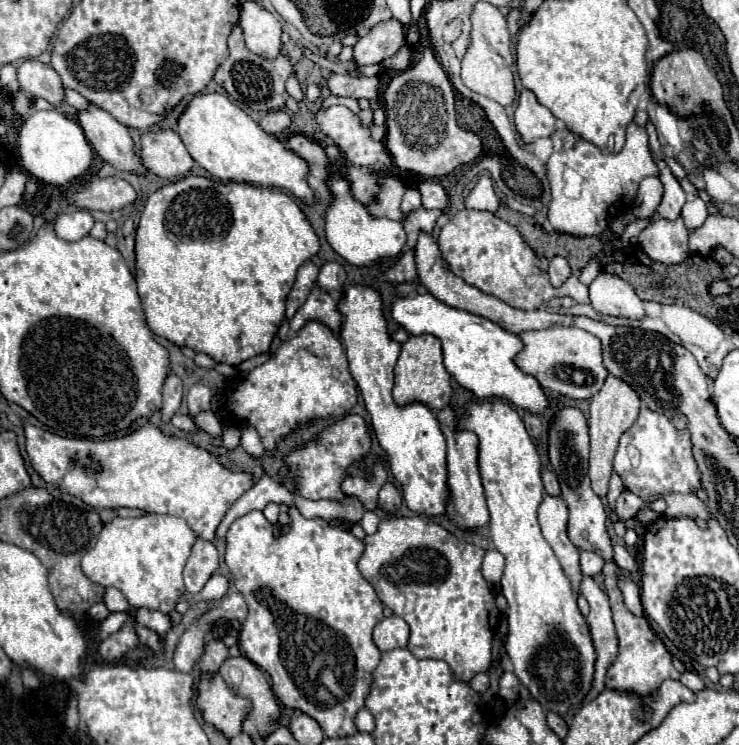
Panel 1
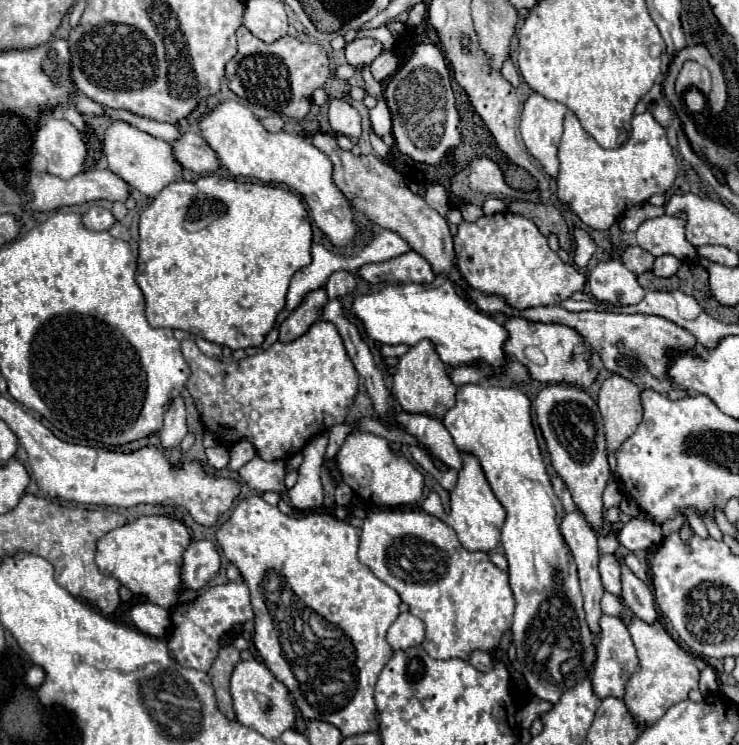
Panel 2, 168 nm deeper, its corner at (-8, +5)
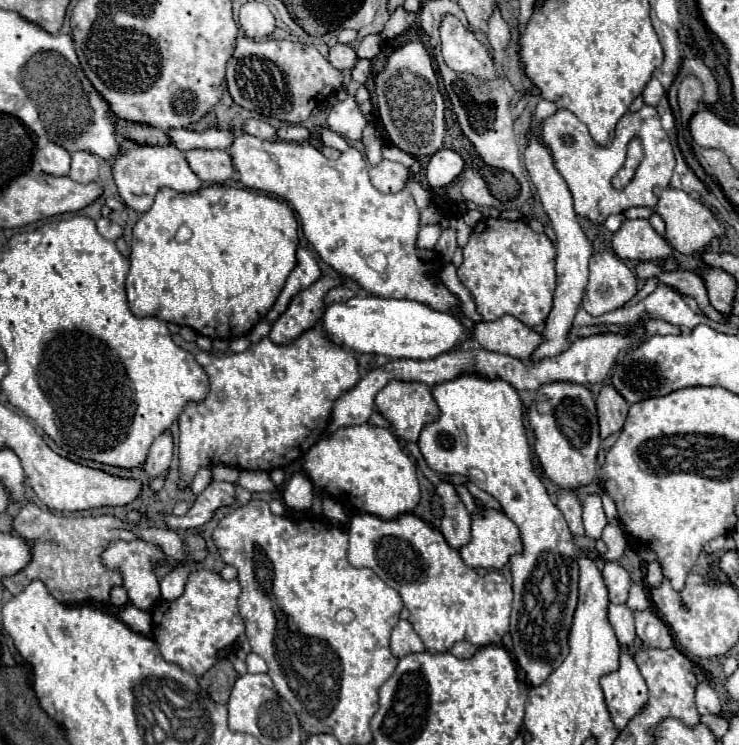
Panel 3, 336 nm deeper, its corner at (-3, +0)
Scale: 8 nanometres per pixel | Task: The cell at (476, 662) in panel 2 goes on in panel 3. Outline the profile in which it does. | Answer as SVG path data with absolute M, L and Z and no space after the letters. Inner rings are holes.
M461 641L461 643L457 643L453 649L451 649L451 653L455 655L455 657L459 657L459 659L471 659L473 655L475 655L475 647L471 645L471 643L467 643L467 641Z

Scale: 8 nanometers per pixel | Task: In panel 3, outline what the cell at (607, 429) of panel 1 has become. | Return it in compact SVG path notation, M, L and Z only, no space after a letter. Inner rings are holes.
M603 385L595 403L597 403L601 437L619 433L623 429L623 423L627 419L627 411L629 411L629 405L623 399L623 395L613 385Z

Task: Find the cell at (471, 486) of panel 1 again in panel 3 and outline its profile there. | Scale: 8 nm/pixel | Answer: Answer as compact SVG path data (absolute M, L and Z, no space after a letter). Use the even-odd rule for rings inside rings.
M475 499L475 503L479 505L479 513L471 513L471 539L467 545L463 545L459 549L459 555L473 569L479 569L479 567L501 569L503 565L507 565L509 557L513 553L519 553L519 549L521 549L519 529L503 511L487 507L479 499Z

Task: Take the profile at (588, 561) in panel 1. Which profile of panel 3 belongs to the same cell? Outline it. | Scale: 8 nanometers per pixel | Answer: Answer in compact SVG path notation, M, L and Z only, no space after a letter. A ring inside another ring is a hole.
M605 563L603 569L603 579L605 579L605 587L609 591L609 601L611 603L625 603L627 601L627 593L629 593L629 573L619 565L619 563Z

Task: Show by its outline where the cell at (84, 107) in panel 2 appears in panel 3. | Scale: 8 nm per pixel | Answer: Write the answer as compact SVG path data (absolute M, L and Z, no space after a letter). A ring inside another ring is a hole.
M113 119L115 121L115 133L119 137L125 137L125 139L131 139L139 145L167 145L171 143L167 133L161 131L161 129L153 129L149 125L141 125L141 123L133 123L133 121L127 121L127 119Z

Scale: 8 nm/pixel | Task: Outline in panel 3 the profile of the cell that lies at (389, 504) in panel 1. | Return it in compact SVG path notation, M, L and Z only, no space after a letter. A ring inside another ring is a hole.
M367 423L341 427L333 433L333 437L315 443L305 455L303 471L315 485L327 489L335 499L345 501L347 493L355 509L383 519L411 513L421 499L415 463L411 457L401 449L389 429L371 427Z

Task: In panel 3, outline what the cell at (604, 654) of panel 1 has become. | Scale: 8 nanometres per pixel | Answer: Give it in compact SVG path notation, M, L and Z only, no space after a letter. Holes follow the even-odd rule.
M621 649L619 655L619 669L601 677L601 689L611 721L617 729L623 729L627 721L647 703L647 685L643 675L625 649Z

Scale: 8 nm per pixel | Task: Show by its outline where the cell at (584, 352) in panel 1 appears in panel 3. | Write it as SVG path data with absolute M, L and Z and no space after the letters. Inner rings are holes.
M503 315L497 321L475 323L473 335L483 349L511 355L517 359L529 359L543 343L541 333L533 331L511 315Z

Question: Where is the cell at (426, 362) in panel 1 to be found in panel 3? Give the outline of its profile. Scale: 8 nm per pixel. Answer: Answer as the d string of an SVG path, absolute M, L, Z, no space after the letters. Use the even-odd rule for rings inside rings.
M391 379L377 393L375 407L381 415L385 415L391 421L391 425L395 429L395 435L401 437L401 439L407 439L407 441L417 441L421 429L427 423L433 423L441 417L441 411L437 407L437 401L433 397L429 385L425 385L425 383L407 383L407 381L401 381L401 379Z

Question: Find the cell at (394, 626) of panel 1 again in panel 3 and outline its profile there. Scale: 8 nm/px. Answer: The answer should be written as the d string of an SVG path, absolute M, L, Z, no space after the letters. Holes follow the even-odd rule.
M399 621L391 631L391 653L395 657L405 657L409 653L419 653L419 651L425 651L423 641L419 639L409 621Z

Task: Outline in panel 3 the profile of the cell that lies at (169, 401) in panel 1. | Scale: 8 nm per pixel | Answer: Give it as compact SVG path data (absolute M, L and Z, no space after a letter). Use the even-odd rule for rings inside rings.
M163 431L151 445L151 451L145 461L145 471L149 477L165 475L173 457L173 435L171 431Z

